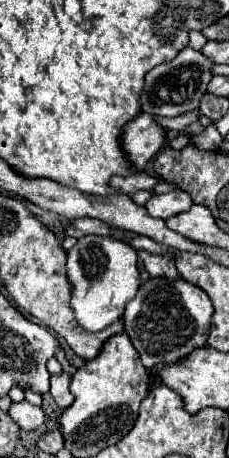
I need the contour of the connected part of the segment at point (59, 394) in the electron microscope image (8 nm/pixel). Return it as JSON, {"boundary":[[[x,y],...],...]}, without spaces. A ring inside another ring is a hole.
{"boundary":[[[63,373],[63,375],[53,375],[51,377],[51,395],[53,395],[53,399],[55,399],[55,403],[61,407],[61,409],[67,409],[73,401],[75,401],[75,397],[71,395],[71,391],[69,391],[69,375],[67,373]]]}

